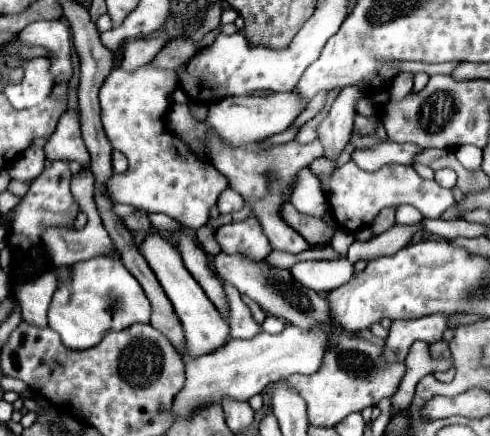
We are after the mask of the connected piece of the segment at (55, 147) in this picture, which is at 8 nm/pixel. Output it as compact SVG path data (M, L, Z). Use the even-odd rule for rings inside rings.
M64 112L58 120L58 126L50 140L44 146L48 160L76 160L82 166L88 166L90 156L80 136L80 122L76 112Z

